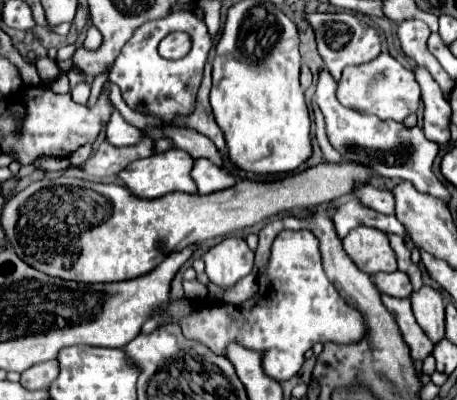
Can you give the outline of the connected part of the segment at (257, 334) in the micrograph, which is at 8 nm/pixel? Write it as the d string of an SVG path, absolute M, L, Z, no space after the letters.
M283 230L275 236L273 248L271 248L271 262L267 268L265 278L259 278L261 290L255 298L247 300L241 308L225 310L223 304L207 304L201 312L195 312L187 316L185 320L175 320L181 324L183 334L187 338L201 340L205 346L209 346L213 352L223 354L225 346L231 340L237 340L245 348L261 350L263 352L263 370L281 380L293 378L299 368L303 366L303 354L315 344L315 342L337 342L337 344L349 344L357 342L365 334L363 316L347 306L347 302L339 296L335 286L327 280L327 274L323 270L319 240L311 234L311 230Z

